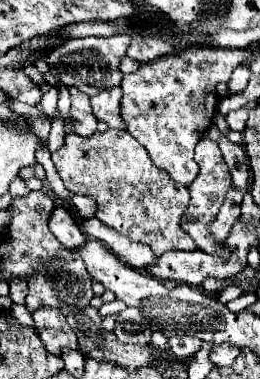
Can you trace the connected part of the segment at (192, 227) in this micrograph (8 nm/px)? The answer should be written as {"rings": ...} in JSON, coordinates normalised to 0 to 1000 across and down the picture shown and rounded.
{"rings":[[[777,361],[762,372],[762,388],[754,388],[754,430],[769,441],[769,456],[762,467],[738,478],[738,488],[723,493],[731,504],[731,541],[715,551],[715,562],[700,567],[700,604],[746,631],[746,641],[762,646],[769,662],[800,668],[800,673],[885,673],[885,657],[869,652],[869,641],[831,641],[815,636],[815,620],[800,609],[800,594],[831,578],[838,567],[838,551],[869,520],[869,504],[885,499],[885,483],[892,483],[892,467],[885,467],[885,451],[877,451],[877,435],[862,430],[862,414],[838,393],[838,377],[800,367],[800,361]]]}

